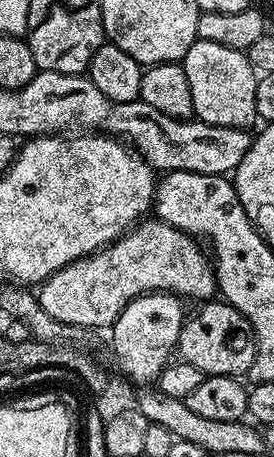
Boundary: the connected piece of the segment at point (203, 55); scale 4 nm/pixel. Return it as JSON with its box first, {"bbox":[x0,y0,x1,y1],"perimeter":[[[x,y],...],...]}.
{"bbox":[181,38,257,129],"perimeter":[[[198,38],[181,62],[185,77],[189,77],[189,93],[193,93],[194,118],[198,122],[244,129],[256,122],[257,72],[249,65],[244,52]]]}

